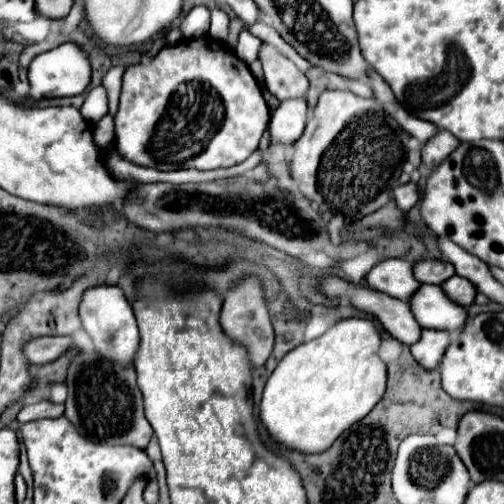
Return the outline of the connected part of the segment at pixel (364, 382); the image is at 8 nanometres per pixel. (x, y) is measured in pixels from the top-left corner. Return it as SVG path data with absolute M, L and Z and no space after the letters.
M347 318L329 328L323 336L299 344L297 348L287 352L269 376L259 404L259 420L267 428L269 436L277 444L303 454L325 452L327 448L331 448L331 444L343 434L343 430L347 430L351 424L367 416L385 392L387 366L377 356L379 344L381 336L371 320Z

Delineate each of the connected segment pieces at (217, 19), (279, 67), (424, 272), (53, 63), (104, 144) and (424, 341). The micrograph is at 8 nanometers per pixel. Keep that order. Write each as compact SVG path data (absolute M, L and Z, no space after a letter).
M219 8L211 10L211 30L209 30L209 34L215 40L227 40L229 24L231 24L231 18L227 16L227 12L223 12Z
M261 44L259 60L265 70L265 86L271 94L275 94L279 100L307 96L307 76L289 58L279 54L273 46Z
M427 258L427 260L415 262L413 272L421 284L441 284L443 280L447 280L455 274L455 268L449 262Z
M61 44L49 52L39 54L33 58L29 72L29 92L27 98L31 100L45 100L45 98L63 98L63 96L77 96L81 94L89 80L91 80L91 66L85 52L77 44Z
M103 116L95 128L93 128L93 136L95 136L95 142L101 150L107 150L111 144L113 144L113 138L115 138L115 124L113 124L113 116Z
M423 328L423 336L421 340L417 340L415 344L411 344L411 354L413 358L427 370L435 368L441 360L441 356L445 354L449 346L449 334L447 332L439 332L439 330L431 330L431 328Z

